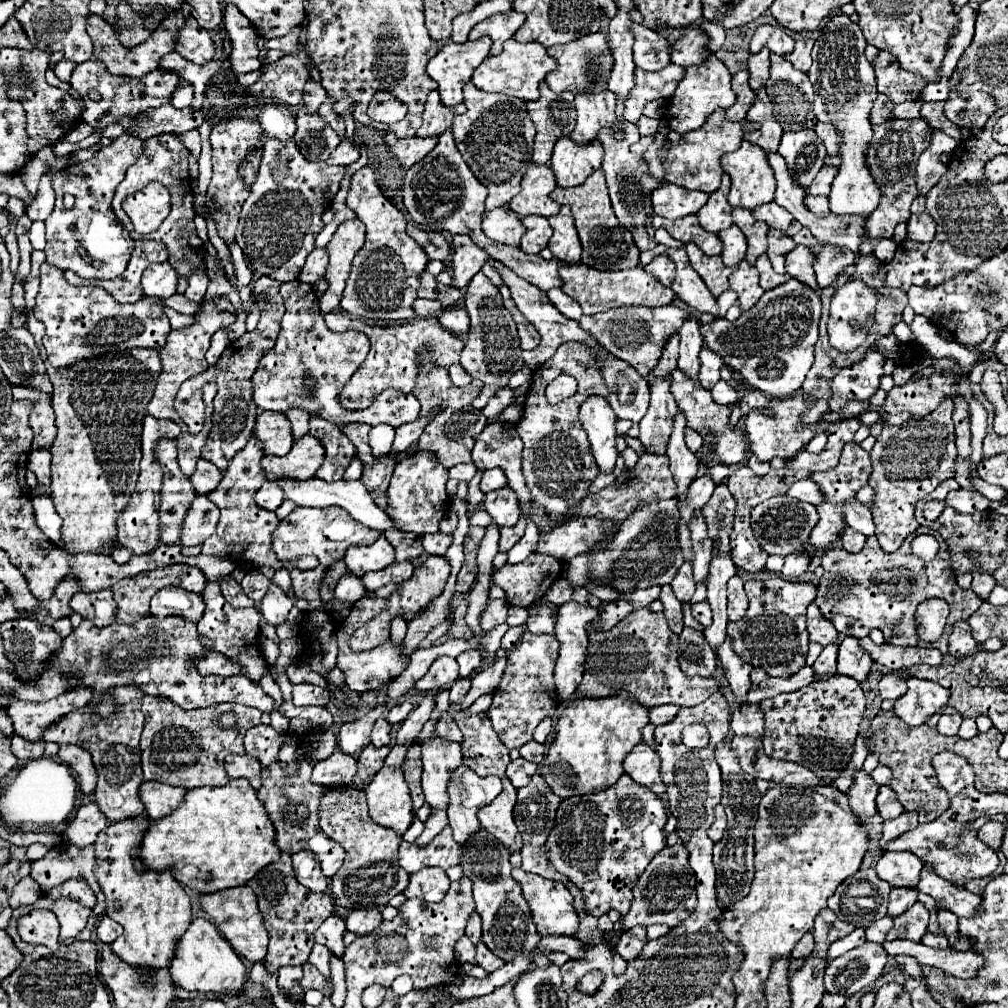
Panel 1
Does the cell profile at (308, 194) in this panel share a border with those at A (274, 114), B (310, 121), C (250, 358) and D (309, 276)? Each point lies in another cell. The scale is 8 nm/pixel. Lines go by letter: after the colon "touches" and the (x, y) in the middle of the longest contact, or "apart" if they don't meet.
A: touches (277, 138)
B: touches (303, 155)
C: touches (270, 277)
D: touches (304, 262)

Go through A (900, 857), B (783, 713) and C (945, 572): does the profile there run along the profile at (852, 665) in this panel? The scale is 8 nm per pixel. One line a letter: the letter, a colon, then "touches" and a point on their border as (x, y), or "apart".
A: apart
B: touches (849, 676)
C: touches (851, 636)

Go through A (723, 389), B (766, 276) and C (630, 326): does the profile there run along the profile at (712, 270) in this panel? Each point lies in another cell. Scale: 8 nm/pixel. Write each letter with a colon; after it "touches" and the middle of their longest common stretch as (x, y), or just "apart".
A: apart
B: apart
C: apart

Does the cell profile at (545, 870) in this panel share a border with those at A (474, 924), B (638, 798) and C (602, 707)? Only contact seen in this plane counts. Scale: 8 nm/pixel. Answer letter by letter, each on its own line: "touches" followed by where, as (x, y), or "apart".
A: apart
B: touches (545, 847)
C: touches (549, 786)

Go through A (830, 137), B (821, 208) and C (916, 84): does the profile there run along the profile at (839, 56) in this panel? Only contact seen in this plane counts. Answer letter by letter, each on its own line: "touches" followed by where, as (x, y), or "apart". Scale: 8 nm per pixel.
A: touches (835, 130)
B: touches (828, 205)
C: touches (875, 78)

